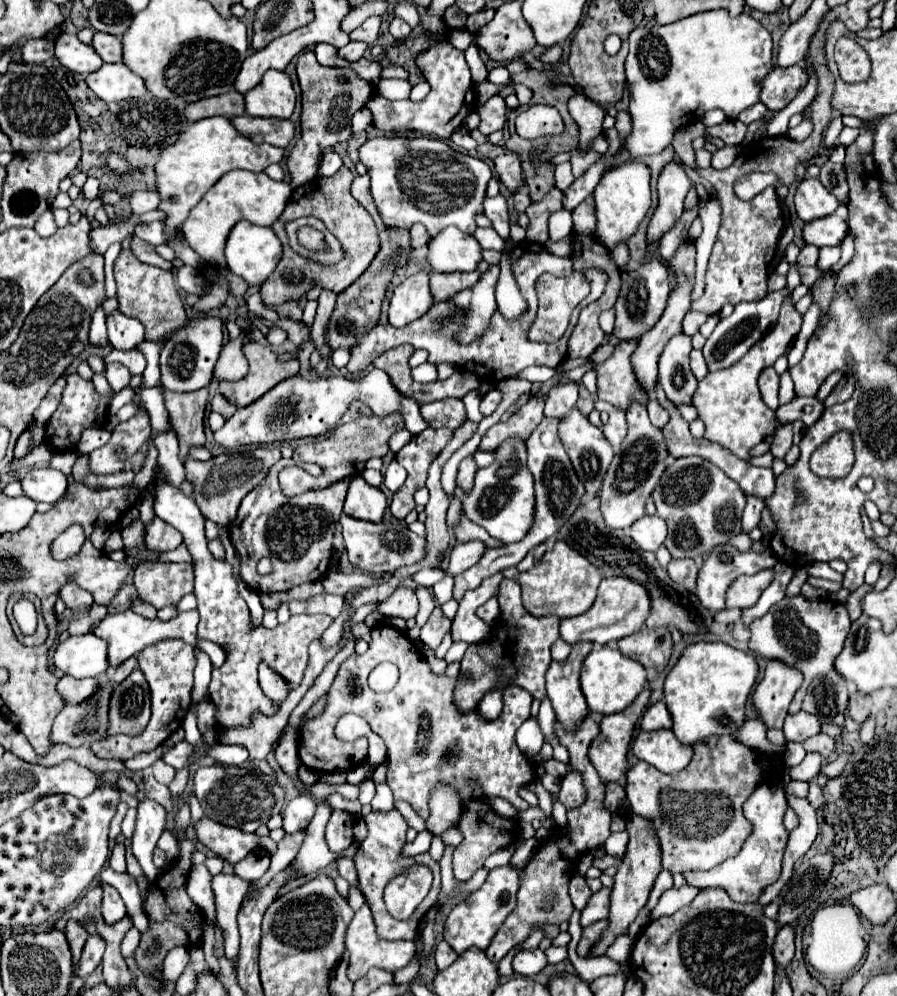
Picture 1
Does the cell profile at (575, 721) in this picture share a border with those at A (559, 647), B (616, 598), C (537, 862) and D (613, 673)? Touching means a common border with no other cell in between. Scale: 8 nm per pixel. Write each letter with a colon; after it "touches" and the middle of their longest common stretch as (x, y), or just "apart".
A: touches (566, 656)
B: touches (583, 641)
C: touches (575, 731)
D: touches (579, 680)

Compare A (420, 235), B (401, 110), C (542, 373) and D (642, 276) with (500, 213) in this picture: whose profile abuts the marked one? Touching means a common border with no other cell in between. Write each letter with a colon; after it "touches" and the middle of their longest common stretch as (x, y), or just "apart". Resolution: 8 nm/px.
A: apart
B: apart
C: apart
D: apart

